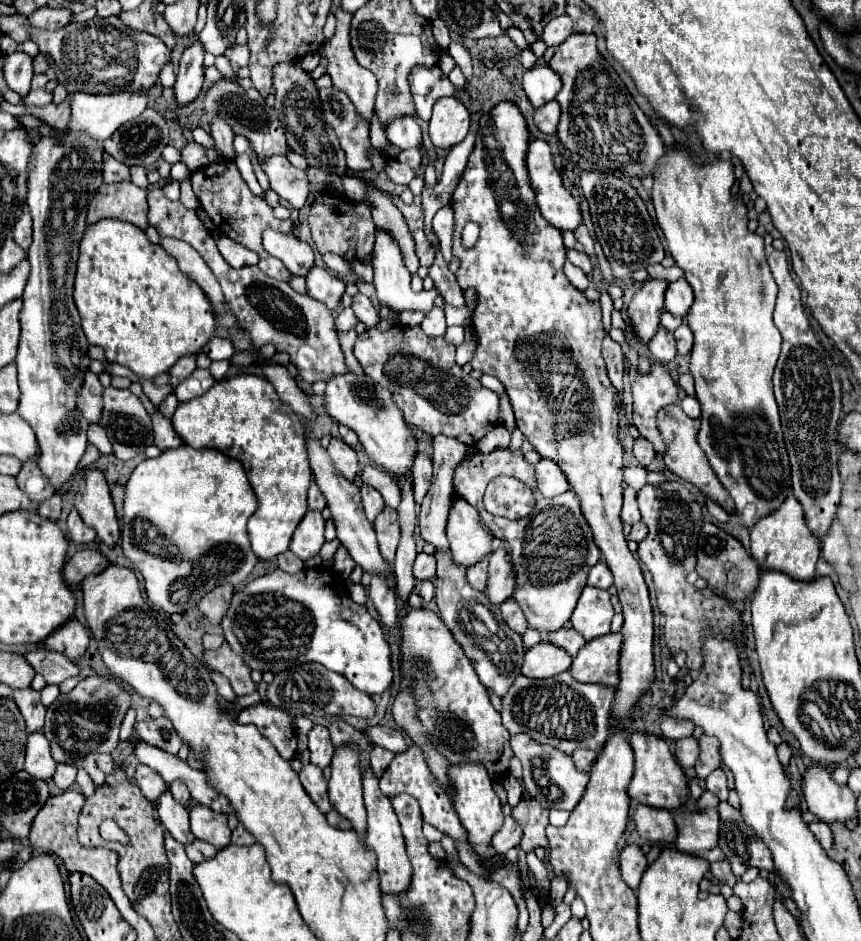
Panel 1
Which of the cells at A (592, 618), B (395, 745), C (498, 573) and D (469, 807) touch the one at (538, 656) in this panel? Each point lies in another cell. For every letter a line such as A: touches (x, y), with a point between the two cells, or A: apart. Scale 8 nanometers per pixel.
A: apart
B: apart
C: apart
D: apart

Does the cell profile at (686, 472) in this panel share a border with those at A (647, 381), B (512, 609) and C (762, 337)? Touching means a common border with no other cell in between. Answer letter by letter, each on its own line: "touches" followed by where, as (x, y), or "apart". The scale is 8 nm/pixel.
A: touches (659, 427)
B: apart
C: touches (712, 469)

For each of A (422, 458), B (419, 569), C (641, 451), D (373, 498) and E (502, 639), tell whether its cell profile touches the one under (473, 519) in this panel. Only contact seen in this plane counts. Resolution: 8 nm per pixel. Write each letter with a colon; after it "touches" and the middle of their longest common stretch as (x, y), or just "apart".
A: apart
B: apart
C: apart
D: apart
E: touches (454, 560)

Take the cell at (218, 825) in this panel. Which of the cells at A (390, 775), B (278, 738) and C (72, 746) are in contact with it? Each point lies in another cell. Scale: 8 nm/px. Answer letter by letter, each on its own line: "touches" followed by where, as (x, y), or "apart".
A: apart
B: apart
C: apart

